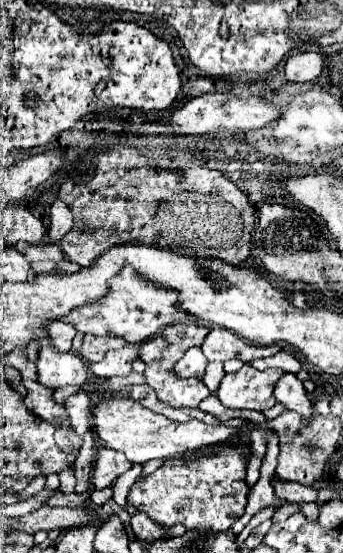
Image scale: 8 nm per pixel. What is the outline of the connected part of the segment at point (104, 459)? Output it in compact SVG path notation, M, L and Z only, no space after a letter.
M98 447L98 459L94 463L94 487L104 489L112 487L112 483L132 467L126 455L120 451L112 451L106 447Z

